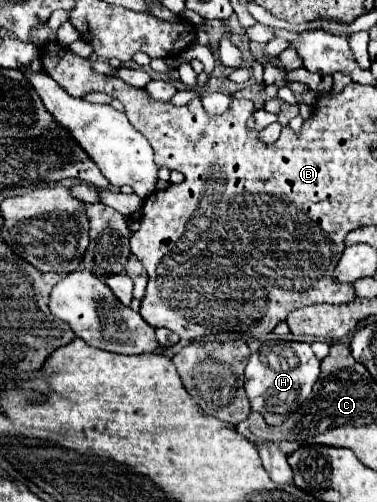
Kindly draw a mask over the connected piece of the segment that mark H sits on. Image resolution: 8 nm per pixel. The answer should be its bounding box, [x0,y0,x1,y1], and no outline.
[245,339,319,425]

